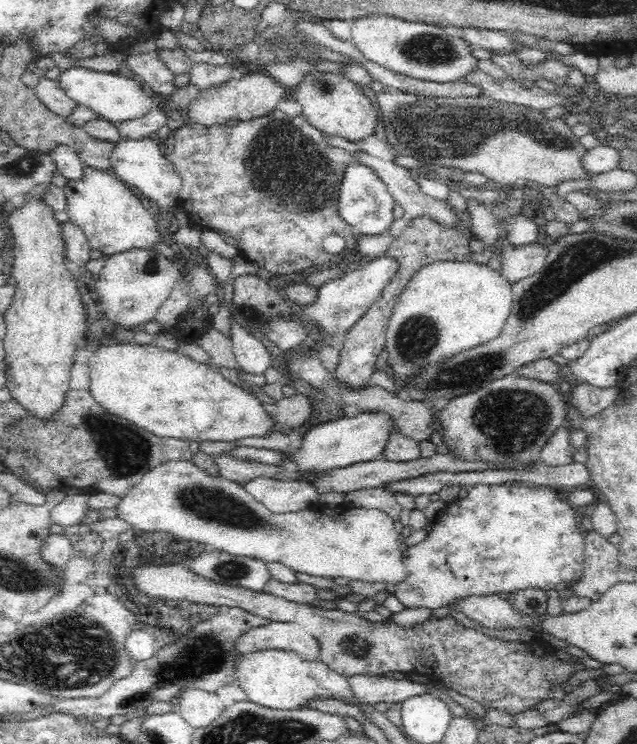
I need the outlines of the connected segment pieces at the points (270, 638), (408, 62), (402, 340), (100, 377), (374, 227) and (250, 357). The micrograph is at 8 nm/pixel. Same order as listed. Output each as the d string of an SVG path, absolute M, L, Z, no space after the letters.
M270 621L266 626L250 629L248 634L237 643L237 646L239 646L239 650L241 650L241 654L238 658L239 662L242 656L246 656L246 654L269 649L288 650L294 652L302 660L318 661L321 645L313 635L305 633L297 623Z
M369 15L351 22L351 42L364 55L366 61L374 63L380 69L386 69L395 74L404 75L418 81L450 83L478 72L478 58L472 54L472 47L455 30L448 27L432 26L424 22L406 22L404 19L388 15Z
M470 260L424 265L400 293L386 328L385 349L394 384L428 363L496 338L512 306L511 282L486 264Z
M105 342L100 345L96 352L91 353L88 360L89 366L89 389L100 405L106 407L110 413L120 415L128 419L130 422L154 433L159 437L177 438L182 440L196 441L198 443L212 440L212 442L234 442L234 440L244 440L244 438L268 438L272 432L276 431L276 421L272 417L272 413L268 413L268 409L260 402L260 399L252 392L252 390L244 389L239 381L232 381L232 377L228 372L220 370L219 367L214 367L212 364L202 364L190 358L190 356L181 354L174 350L162 349L155 344L138 345L138 344L120 344L116 342Z
M352 160L344 172L338 196L338 211L358 235L377 235L388 229L393 218L393 196L384 181L368 166Z
M230 317L231 332L229 337L233 344L233 353L244 372L264 374L271 367L272 357L264 343L244 330L233 317Z

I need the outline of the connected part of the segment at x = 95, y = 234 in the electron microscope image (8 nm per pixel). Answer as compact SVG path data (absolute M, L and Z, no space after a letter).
M86 166L84 180L68 180L62 188L66 195L65 212L69 221L81 228L90 248L100 250L105 257L132 249L156 251L156 244L164 242L159 222L125 183L104 171Z

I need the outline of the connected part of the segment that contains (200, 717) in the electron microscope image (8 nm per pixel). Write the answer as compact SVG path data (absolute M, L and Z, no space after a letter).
M200 689L182 691L179 695L180 703L175 707L179 713L186 719L186 722L192 728L202 728L208 726L213 720L216 720L224 712L224 704L216 694Z

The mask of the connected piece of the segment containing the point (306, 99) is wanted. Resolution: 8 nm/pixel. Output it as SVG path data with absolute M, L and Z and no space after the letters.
M329 71L312 73L304 83L292 87L291 92L292 98L300 103L303 115L314 128L321 130L324 135L355 143L362 142L376 132L378 110L363 94L362 86Z

